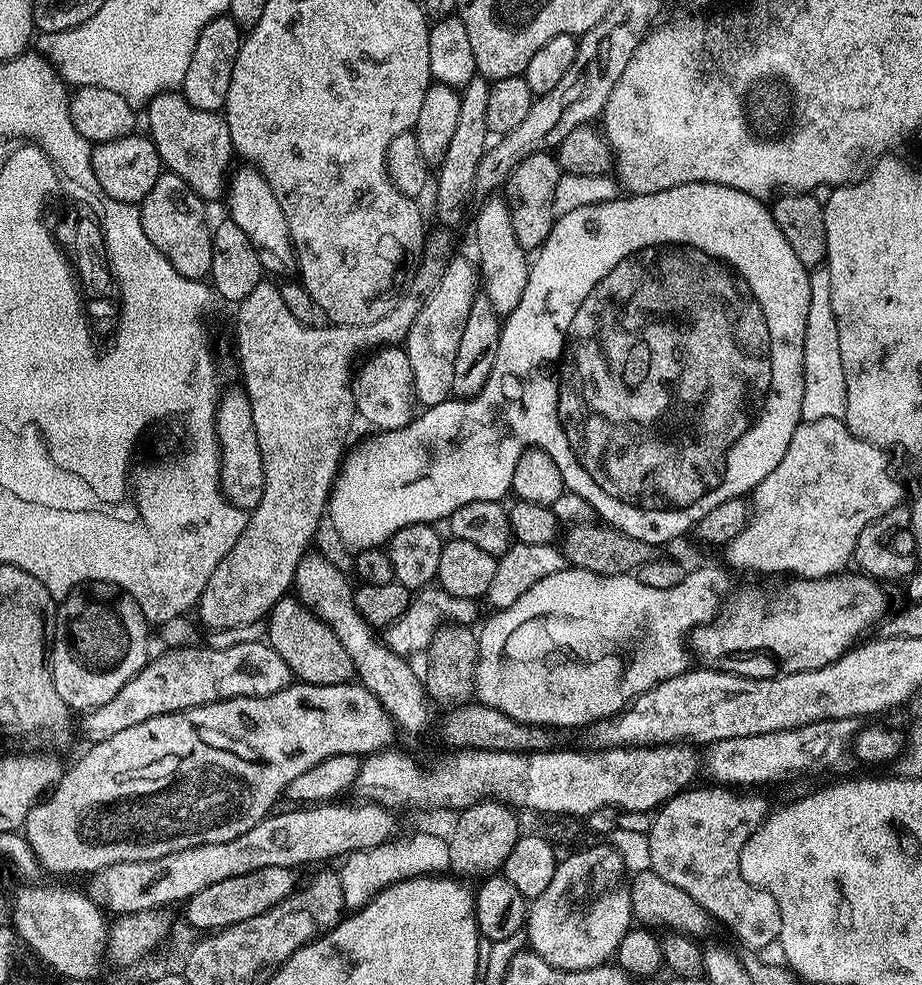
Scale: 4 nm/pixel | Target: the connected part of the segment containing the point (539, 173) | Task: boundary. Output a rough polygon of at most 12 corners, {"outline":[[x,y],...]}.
{"outline":[[551,151],[514,165],[502,192],[529,254],[556,224],[561,175]]}

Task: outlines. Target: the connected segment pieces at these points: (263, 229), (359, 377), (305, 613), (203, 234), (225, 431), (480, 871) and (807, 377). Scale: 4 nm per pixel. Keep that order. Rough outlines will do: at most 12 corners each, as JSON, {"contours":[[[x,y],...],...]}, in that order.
{"contours":[[[254,166],[231,173],[227,219],[265,273],[297,271],[286,214]],[[384,346],[351,377],[361,421],[397,432],[418,408],[410,358]],[[295,595],[268,613],[266,643],[297,681],[353,679],[338,634]],[[161,178],[138,205],[146,238],[182,274],[212,270],[206,201]],[[247,395],[216,414],[220,486],[234,506],[262,502],[264,475]],[[496,798],[463,809],[447,837],[460,878],[499,873],[522,835]],[[830,274],[809,275],[803,422],[843,420],[846,370]]]}

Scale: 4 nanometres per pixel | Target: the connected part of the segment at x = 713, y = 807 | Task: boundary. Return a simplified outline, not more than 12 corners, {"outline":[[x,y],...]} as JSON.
{"outline":[[689,787],[646,832],[651,871],[748,950],[782,910],[742,878],[762,797]]}

